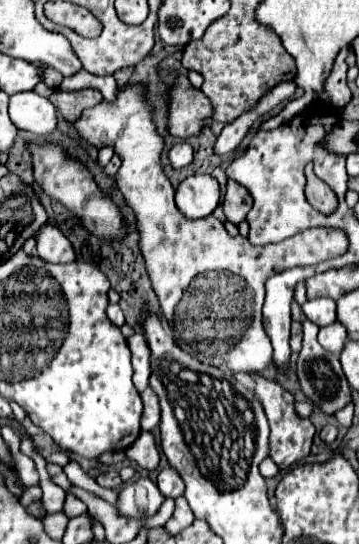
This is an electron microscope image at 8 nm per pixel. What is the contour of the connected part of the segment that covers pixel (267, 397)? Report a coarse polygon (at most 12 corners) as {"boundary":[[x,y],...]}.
{"boundary":[[256,379],[270,423],[270,457],[288,471],[310,455],[316,427],[294,397]]}

